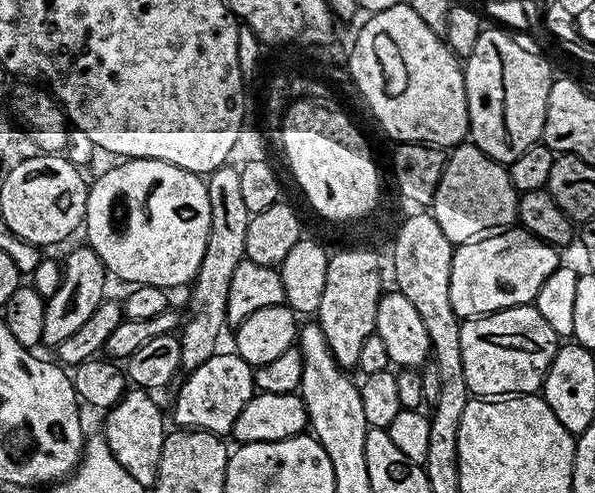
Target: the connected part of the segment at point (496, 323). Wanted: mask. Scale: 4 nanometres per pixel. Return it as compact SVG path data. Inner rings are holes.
M531 304L467 318L460 323L461 362L465 362L467 391L475 398L535 394L542 389L561 338Z

